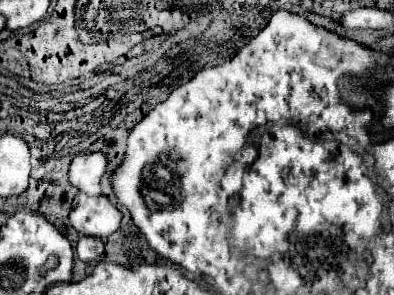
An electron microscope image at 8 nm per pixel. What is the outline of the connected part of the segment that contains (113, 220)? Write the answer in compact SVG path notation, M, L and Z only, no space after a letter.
M77 193L73 199L73 209L69 215L69 221L73 225L75 231L79 231L81 235L91 235L91 237L109 237L111 233L115 233L119 229L121 223L121 211L105 197L105 195L85 195L85 193Z

